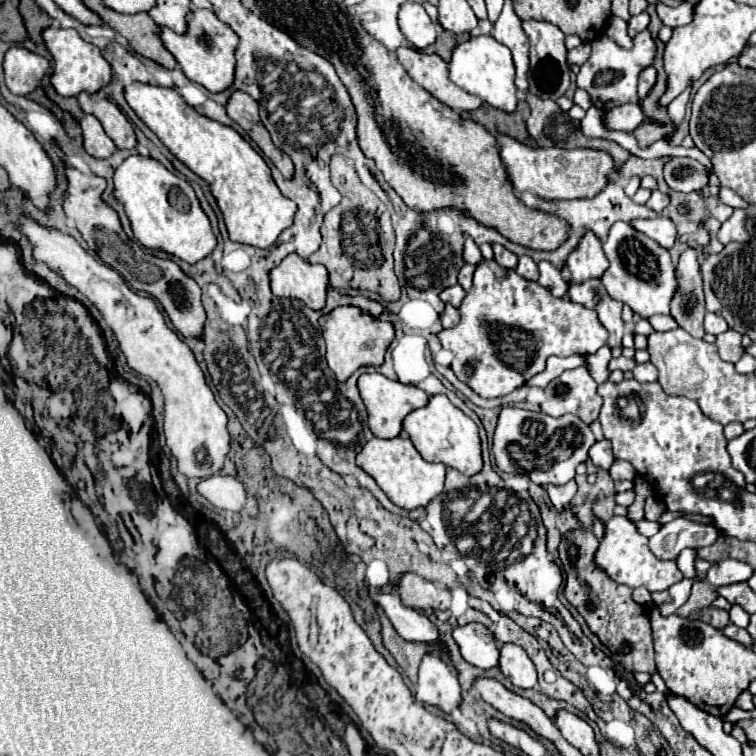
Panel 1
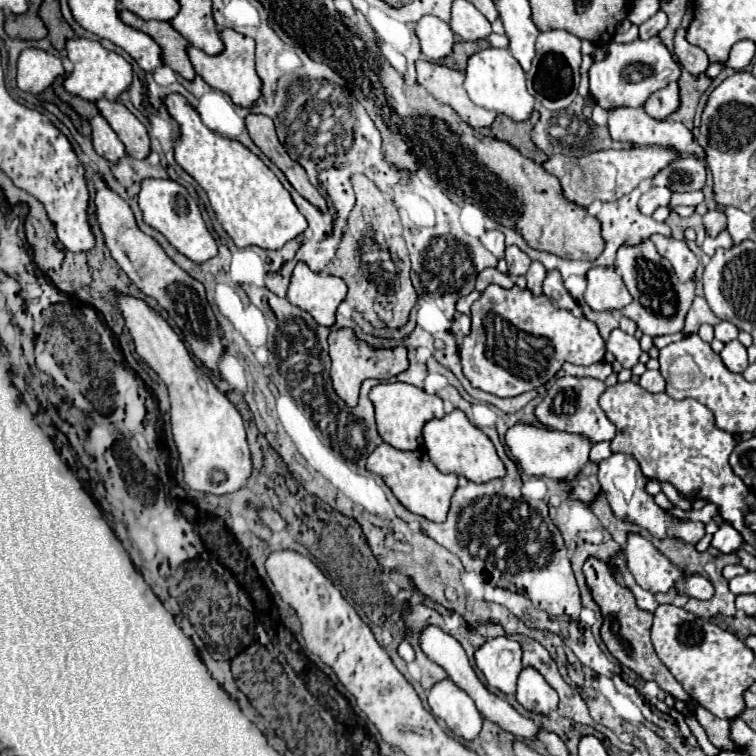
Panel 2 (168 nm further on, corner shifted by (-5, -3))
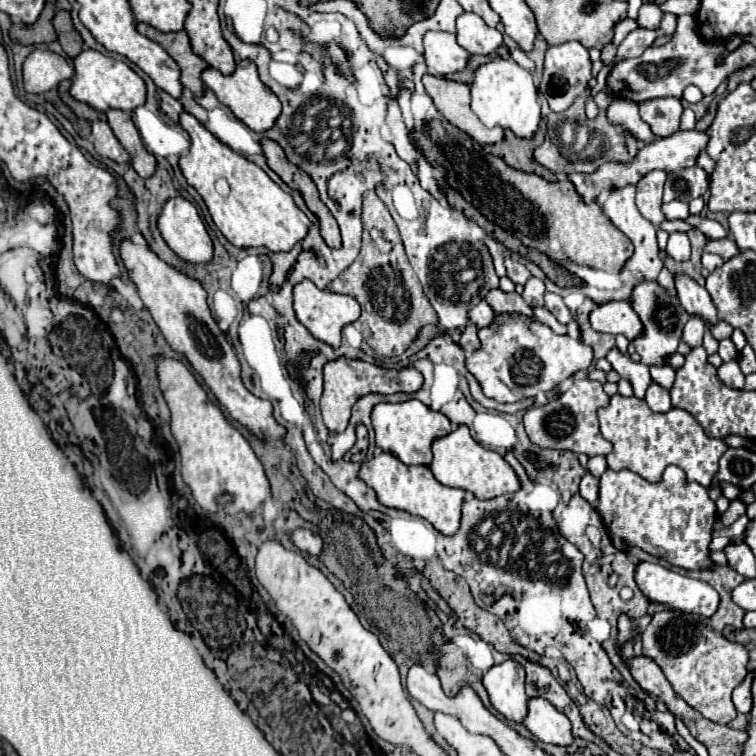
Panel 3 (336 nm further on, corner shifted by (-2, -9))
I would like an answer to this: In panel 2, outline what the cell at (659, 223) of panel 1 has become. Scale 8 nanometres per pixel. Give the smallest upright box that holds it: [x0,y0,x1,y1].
[650,233,698,281]

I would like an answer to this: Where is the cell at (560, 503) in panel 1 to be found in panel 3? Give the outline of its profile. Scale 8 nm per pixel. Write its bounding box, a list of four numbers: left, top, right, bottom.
[579,471,599,505]

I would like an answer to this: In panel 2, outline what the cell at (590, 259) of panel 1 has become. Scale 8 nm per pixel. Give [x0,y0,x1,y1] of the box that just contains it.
[584,267,632,311]

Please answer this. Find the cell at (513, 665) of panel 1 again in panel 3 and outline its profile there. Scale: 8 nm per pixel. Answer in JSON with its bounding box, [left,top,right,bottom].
[525,697,573,747]

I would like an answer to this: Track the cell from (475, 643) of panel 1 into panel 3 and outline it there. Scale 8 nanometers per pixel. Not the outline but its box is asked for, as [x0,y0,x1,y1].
[483,661,527,723]

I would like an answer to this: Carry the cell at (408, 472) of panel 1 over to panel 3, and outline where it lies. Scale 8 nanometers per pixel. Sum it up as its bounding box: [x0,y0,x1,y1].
[359,453,465,535]

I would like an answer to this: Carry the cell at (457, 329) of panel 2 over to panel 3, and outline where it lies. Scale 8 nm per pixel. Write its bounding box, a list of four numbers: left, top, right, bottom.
[459,323,481,353]

